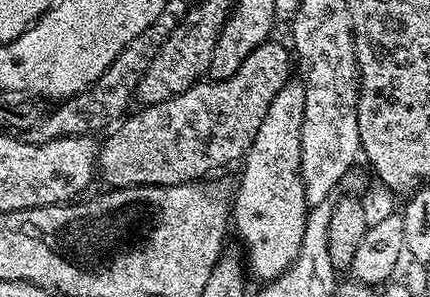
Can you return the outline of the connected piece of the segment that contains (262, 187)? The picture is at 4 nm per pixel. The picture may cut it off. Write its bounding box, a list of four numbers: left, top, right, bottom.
[231,77,307,281]

